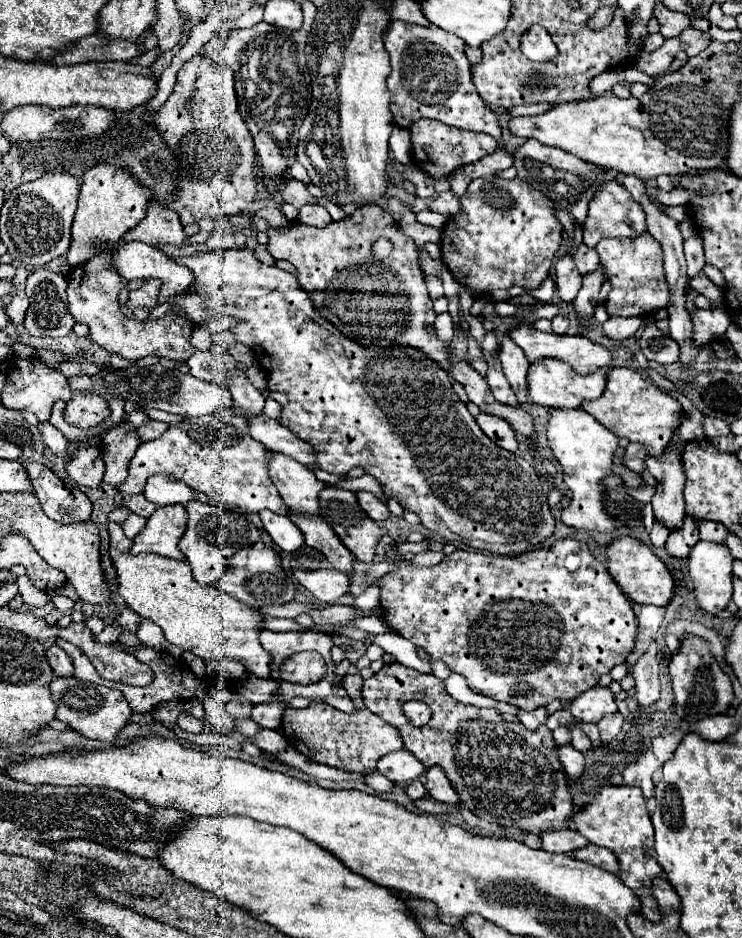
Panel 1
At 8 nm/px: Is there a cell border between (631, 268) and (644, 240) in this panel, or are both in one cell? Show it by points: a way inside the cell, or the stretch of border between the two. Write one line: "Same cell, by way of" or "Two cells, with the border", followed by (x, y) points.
Same cell, by way of (638, 255)

